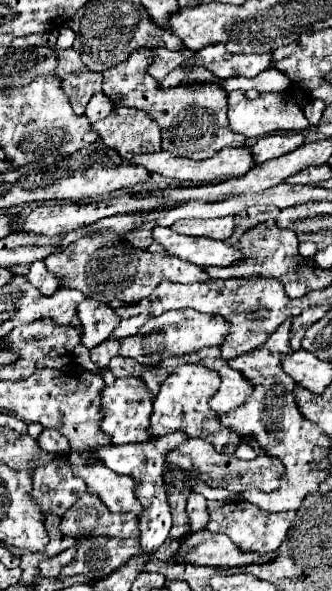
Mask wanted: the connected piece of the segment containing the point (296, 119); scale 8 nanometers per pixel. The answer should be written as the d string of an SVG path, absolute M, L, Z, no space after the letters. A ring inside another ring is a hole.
M230 92L228 94L228 116L230 116L230 128L234 132L244 134L246 138L260 138L274 132L302 132L308 130L310 124L304 118L302 108L296 104L296 100L288 92L266 92L260 94L256 100L250 100L244 96L244 92Z

